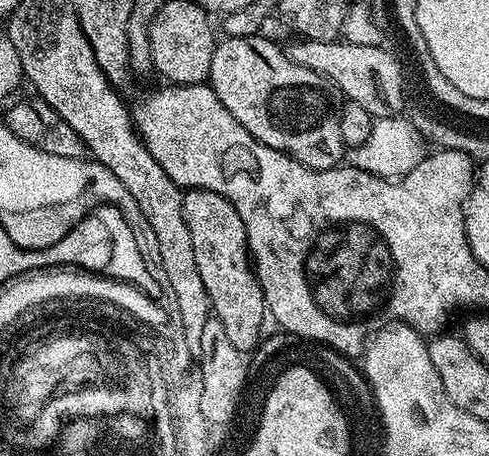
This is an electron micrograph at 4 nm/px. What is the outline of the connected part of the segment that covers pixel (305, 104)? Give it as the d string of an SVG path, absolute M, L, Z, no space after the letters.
M222 37L213 47L208 85L251 136L290 154L307 168L329 170L342 161L347 147L343 132L339 132L341 115L335 106L333 110L321 87L322 75L295 64L282 47L280 50L271 39L261 37Z

